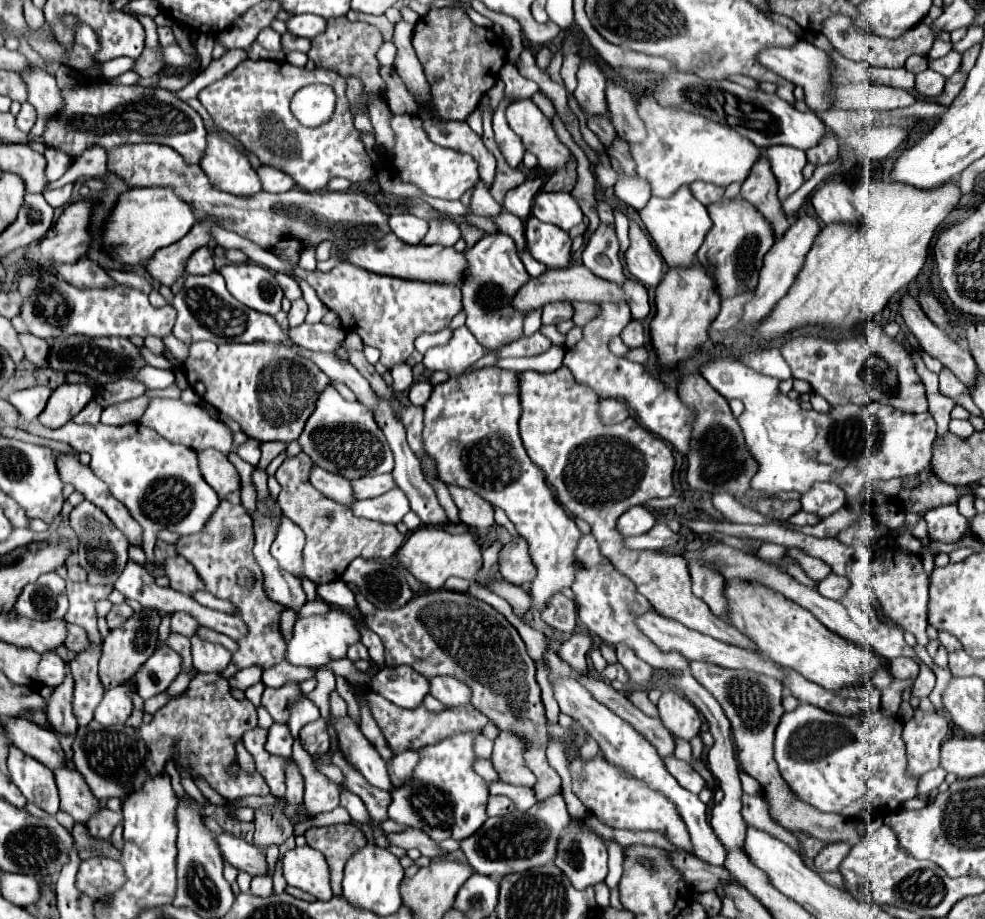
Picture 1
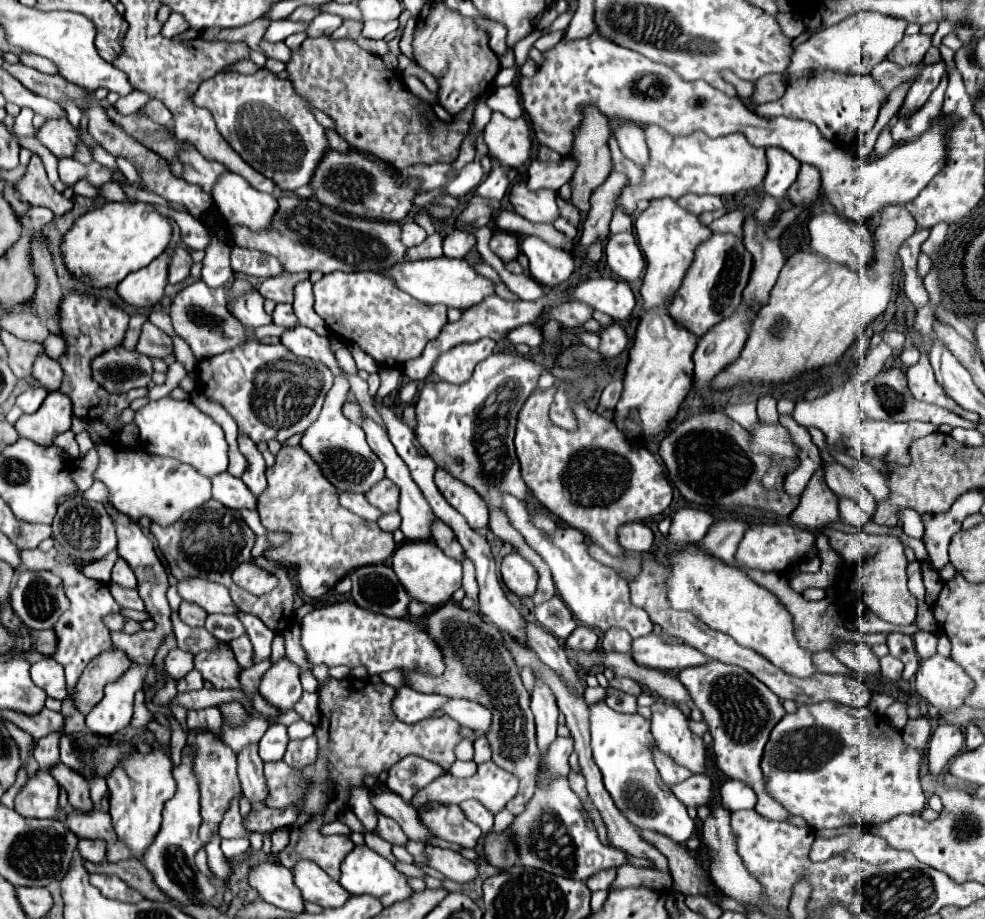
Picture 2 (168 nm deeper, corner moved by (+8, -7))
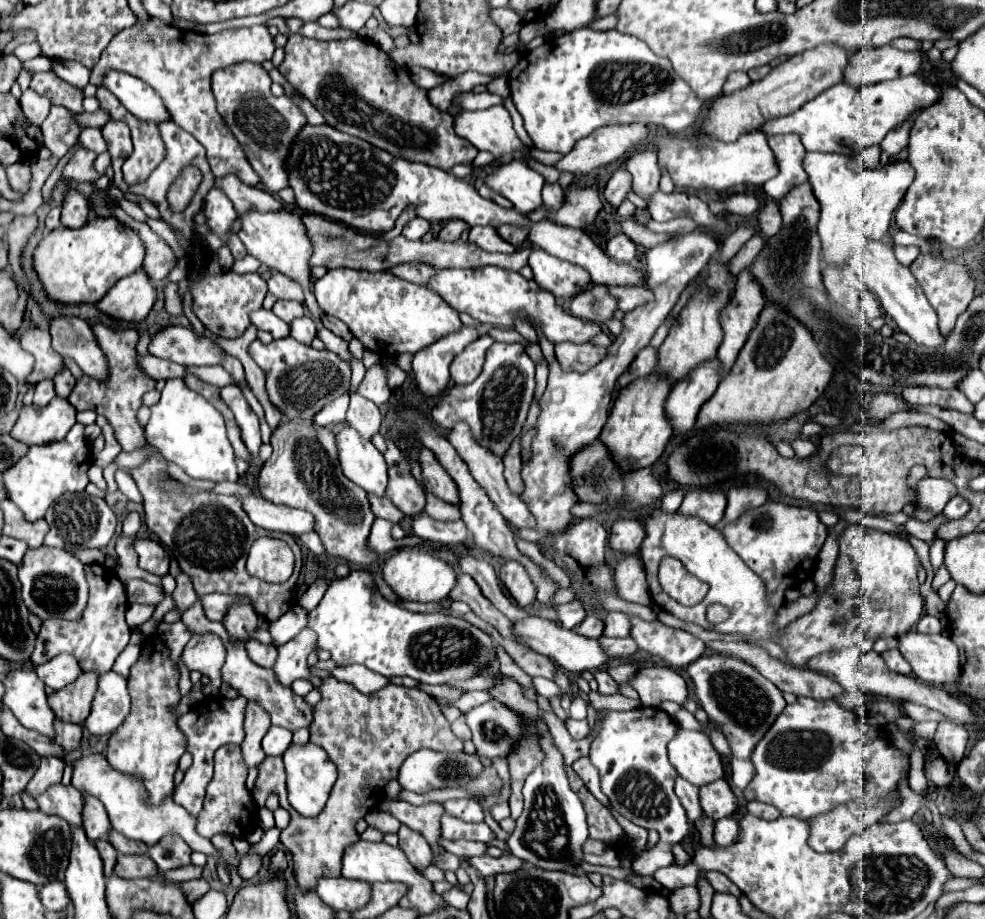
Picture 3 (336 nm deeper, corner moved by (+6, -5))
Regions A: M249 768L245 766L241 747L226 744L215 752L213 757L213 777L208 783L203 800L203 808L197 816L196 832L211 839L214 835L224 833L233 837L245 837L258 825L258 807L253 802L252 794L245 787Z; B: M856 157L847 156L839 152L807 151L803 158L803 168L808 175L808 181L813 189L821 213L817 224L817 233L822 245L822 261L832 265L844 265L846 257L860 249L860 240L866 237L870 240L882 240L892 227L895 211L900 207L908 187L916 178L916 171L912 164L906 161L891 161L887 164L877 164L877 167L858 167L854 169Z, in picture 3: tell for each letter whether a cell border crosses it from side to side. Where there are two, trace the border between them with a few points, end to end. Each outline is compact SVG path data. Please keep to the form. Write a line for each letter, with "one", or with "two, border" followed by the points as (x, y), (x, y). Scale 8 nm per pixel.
A: one
B: one

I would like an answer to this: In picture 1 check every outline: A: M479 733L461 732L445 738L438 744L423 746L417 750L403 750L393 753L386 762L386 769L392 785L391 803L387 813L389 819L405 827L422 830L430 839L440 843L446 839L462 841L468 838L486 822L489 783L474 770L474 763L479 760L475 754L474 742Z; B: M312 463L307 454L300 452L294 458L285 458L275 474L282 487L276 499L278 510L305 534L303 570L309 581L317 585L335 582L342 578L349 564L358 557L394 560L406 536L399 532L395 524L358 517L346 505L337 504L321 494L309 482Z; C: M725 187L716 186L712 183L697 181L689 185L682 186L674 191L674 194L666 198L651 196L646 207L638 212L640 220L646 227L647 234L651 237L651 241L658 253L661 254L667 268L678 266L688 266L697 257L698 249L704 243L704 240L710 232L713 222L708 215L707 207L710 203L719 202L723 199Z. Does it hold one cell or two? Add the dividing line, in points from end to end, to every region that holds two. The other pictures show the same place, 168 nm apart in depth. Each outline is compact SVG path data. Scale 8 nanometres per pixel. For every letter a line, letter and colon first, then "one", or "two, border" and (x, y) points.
A: two, border (417, 751), (418, 759), (411, 775), (407, 780), (395, 787)
B: one
C: two, border (689, 187), (689, 191), (707, 206)

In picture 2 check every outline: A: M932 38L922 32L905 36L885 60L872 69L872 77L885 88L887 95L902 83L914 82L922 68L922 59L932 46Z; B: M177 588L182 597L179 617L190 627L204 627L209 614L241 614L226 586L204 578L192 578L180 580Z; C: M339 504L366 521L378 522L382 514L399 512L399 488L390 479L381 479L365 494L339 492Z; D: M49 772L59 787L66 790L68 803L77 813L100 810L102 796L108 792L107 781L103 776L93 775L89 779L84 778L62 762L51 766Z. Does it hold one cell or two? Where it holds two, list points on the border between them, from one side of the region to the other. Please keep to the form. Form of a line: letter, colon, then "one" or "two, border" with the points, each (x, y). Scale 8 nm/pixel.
A: two, border (885, 60), (887, 59), (901, 66), (920, 66)
B: two, border (182, 600), (199, 604), (209, 613)
C: two, border (365, 493), (366, 499), (371, 504), (377, 506), (382, 513)
D: two, border (88, 779), (90, 798), (95, 809)

